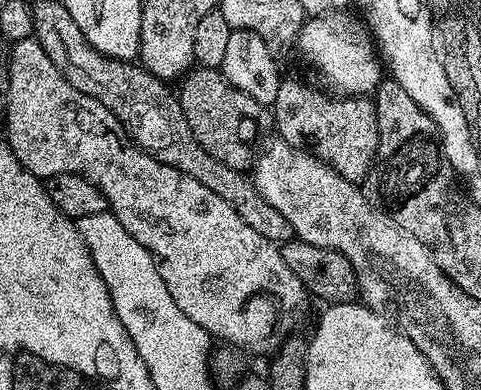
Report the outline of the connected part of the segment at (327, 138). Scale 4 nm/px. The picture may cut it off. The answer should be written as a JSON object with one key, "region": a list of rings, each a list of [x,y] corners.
{"region":[[[282,77],[279,96],[275,96],[271,107],[276,137],[298,148],[306,146],[309,153],[326,162],[339,176],[360,183],[368,179],[373,159],[377,157],[376,105],[365,96],[334,96],[318,86]]]}

